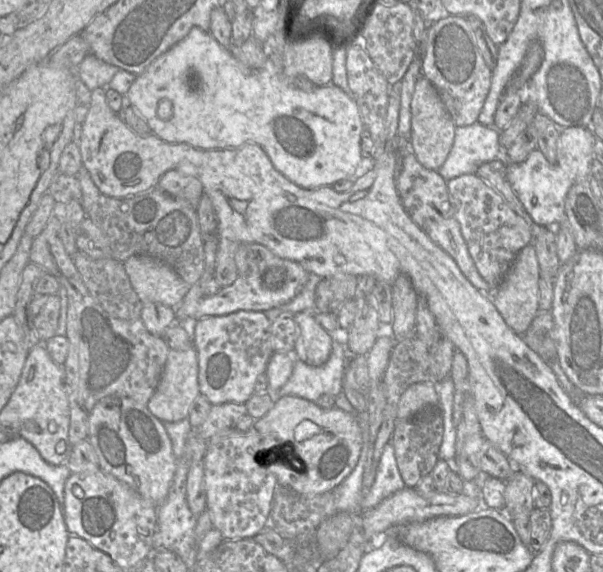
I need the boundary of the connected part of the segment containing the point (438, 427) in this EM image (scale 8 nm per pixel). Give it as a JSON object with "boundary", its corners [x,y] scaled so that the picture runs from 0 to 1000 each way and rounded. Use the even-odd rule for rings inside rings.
{"boundary":[[[726,710],[706,712],[677,733],[657,734],[648,774],[667,839],[673,851],[690,851],[700,834],[716,825],[728,802],[735,767],[735,727]]]}

